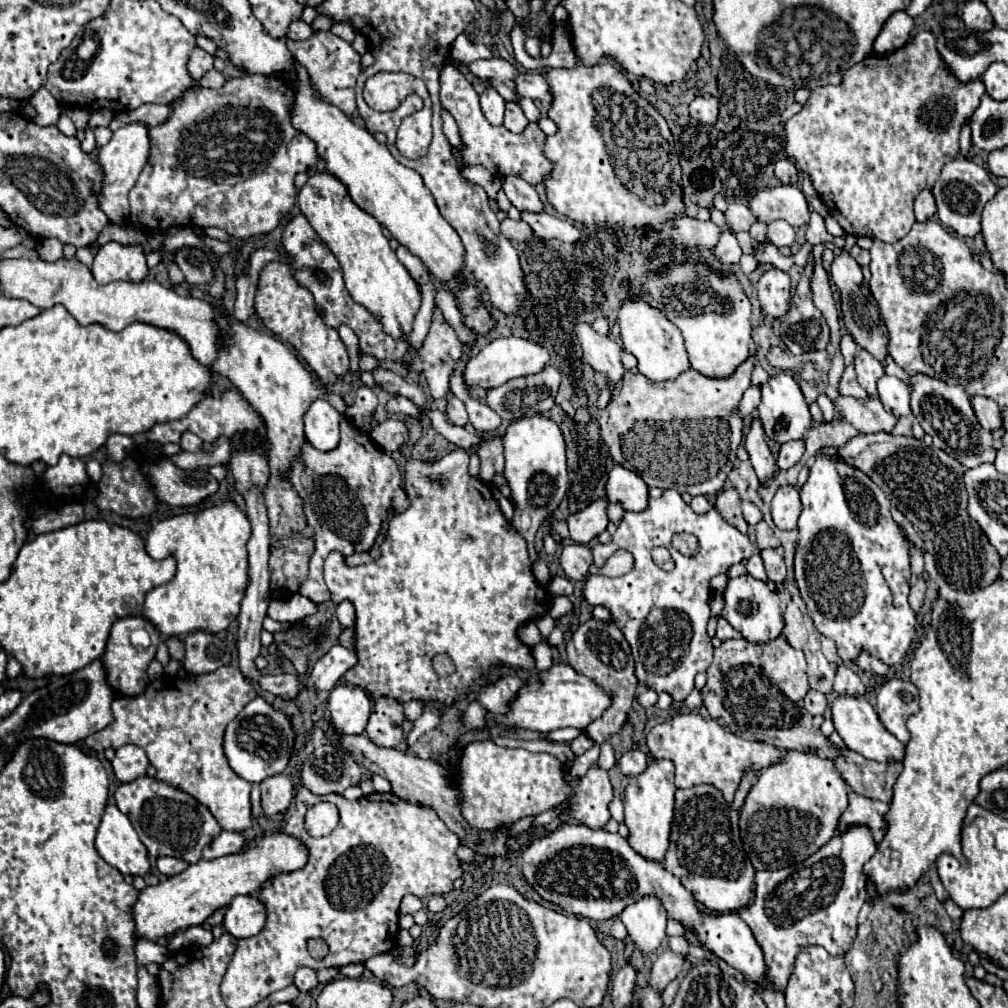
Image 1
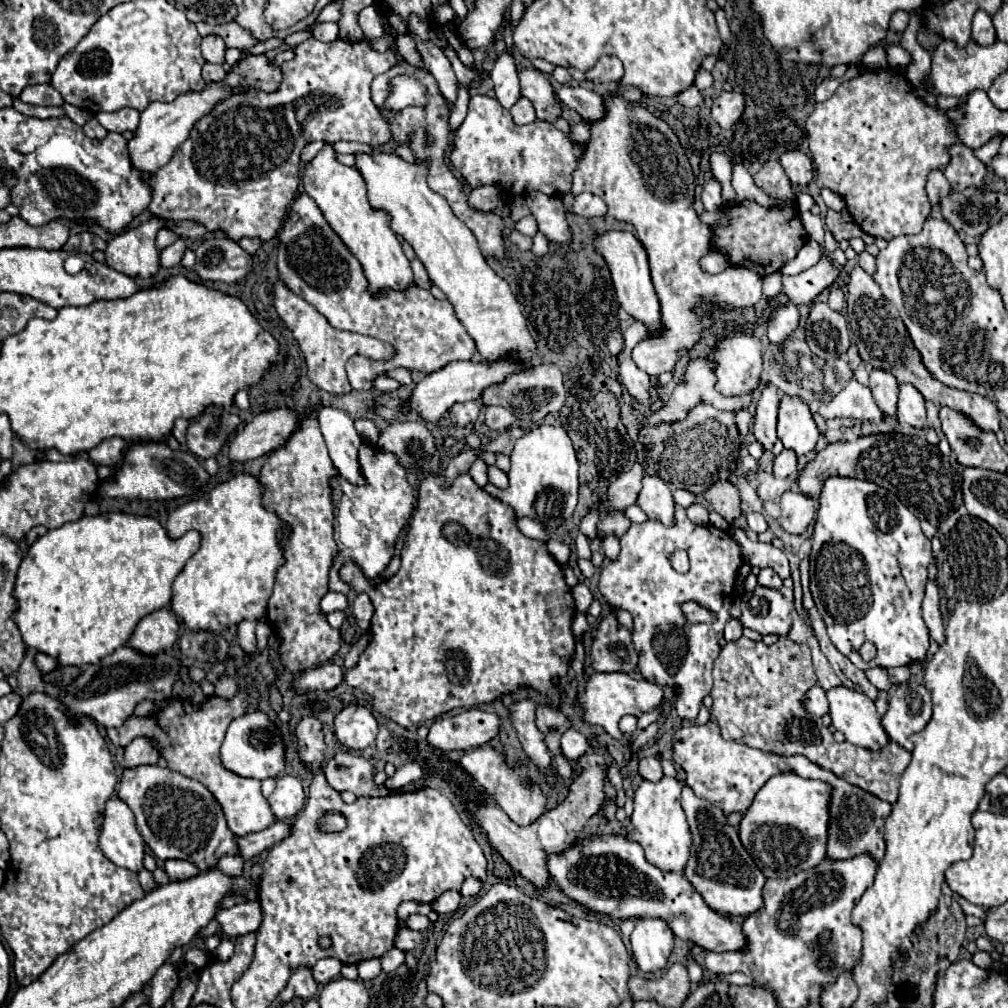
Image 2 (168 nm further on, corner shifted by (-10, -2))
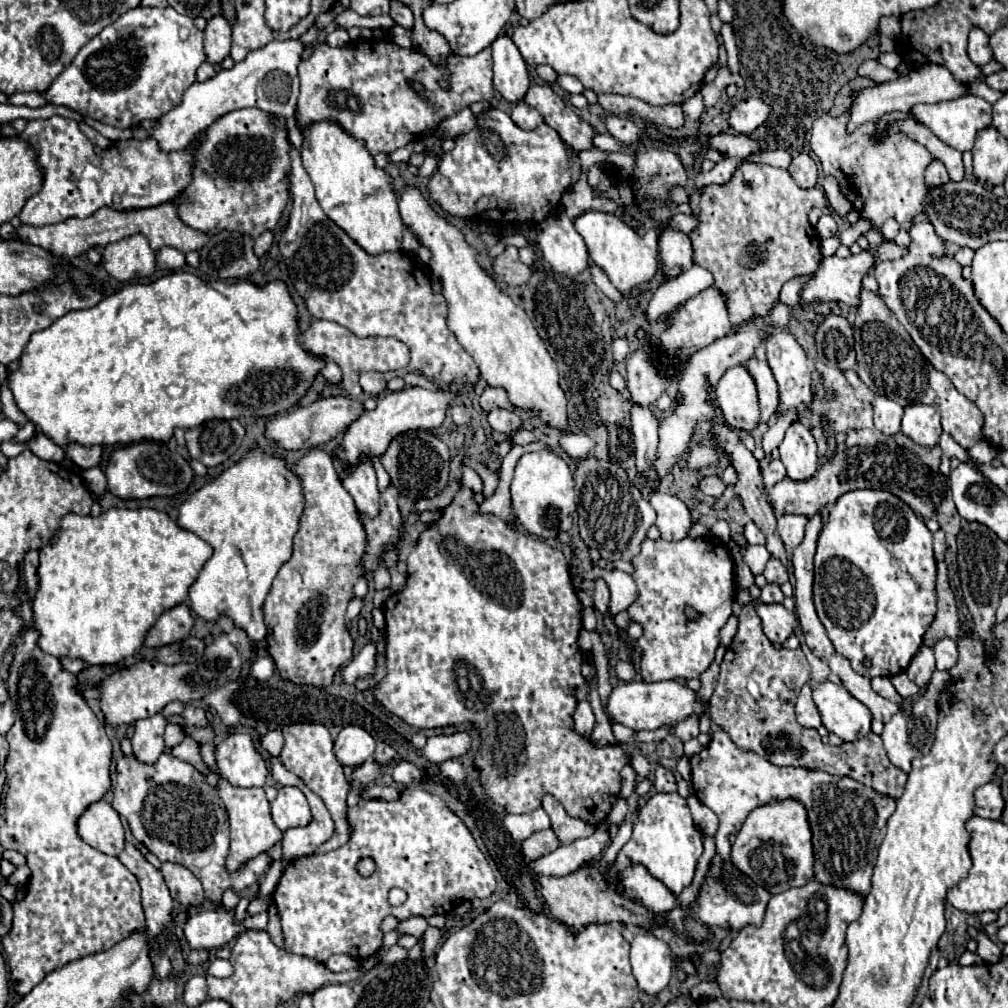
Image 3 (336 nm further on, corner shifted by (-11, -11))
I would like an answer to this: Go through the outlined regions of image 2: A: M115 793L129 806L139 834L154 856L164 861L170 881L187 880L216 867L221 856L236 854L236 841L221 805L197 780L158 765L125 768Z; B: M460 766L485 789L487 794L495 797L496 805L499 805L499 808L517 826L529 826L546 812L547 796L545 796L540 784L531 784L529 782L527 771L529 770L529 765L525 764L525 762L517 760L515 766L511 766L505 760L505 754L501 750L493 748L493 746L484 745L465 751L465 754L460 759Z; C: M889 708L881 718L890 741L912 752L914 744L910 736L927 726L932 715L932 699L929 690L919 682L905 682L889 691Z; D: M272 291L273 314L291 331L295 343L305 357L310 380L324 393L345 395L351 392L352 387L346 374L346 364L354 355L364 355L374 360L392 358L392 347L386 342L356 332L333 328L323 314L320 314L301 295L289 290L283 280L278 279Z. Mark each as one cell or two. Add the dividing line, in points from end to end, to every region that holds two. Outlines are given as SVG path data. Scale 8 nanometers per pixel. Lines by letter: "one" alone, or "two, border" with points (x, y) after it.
A: two, border (164, 861), (171, 858), (186, 859), (200, 871)
B: one
C: one
D: one

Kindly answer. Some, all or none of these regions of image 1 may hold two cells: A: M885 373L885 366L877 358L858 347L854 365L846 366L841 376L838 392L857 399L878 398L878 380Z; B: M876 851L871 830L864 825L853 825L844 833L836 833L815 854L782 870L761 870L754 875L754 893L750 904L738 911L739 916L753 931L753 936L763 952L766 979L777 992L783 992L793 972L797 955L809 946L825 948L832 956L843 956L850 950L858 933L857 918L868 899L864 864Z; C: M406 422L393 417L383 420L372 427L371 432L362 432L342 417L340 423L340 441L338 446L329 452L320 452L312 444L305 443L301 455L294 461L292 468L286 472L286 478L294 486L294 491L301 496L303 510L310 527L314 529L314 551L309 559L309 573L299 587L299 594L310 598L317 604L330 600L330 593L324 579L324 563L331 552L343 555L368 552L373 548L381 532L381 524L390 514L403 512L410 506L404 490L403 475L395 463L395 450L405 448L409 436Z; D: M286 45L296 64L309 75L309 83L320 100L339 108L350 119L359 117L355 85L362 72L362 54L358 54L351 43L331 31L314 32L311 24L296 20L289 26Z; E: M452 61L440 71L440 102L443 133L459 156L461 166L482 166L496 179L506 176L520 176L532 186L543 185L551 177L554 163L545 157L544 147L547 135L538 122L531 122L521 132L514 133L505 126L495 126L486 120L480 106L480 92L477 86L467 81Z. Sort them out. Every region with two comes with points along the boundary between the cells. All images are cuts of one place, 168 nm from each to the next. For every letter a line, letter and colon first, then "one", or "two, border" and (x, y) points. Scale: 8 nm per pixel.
A: two, border (854, 365), (858, 383), (870, 396)
B: one
C: two, border (370, 434), (371, 439), (383, 451), (392, 455)
D: two, border (314, 32), (304, 39), (286, 39)
E: two, border (442, 108), (446, 109), (457, 126), (460, 138), (457, 152)

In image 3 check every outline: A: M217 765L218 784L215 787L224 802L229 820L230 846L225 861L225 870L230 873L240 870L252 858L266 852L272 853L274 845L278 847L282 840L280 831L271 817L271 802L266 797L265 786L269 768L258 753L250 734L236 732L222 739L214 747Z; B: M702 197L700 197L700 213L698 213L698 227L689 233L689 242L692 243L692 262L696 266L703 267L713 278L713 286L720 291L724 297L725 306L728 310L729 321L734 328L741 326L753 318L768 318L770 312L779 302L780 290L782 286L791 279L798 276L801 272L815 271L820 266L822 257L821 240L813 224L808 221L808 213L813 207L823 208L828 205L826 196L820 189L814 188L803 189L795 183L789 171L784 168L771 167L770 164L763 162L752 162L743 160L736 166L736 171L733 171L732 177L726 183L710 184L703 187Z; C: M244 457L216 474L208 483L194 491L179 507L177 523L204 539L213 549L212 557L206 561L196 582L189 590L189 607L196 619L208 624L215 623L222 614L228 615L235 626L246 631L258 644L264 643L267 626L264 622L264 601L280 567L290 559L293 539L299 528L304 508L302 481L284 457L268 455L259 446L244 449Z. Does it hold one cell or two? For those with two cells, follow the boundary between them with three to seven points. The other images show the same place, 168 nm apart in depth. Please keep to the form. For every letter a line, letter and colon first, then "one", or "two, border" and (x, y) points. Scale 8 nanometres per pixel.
A: two, border (220, 777), (234, 786), (262, 788)
B: one
C: one

